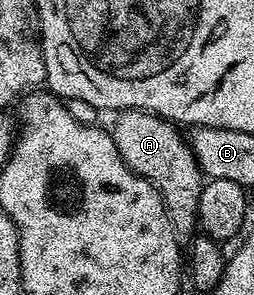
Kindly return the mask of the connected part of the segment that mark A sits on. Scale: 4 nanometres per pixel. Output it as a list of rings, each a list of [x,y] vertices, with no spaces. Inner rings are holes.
[[[122,109],[116,117],[117,122],[111,126],[111,132],[123,163],[157,188],[178,238],[192,238],[199,229],[197,204],[201,198],[203,174],[186,134],[174,122],[142,109]]]

